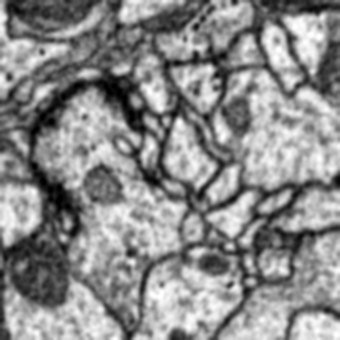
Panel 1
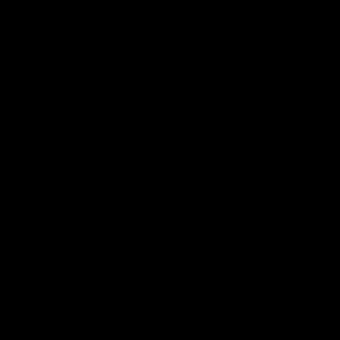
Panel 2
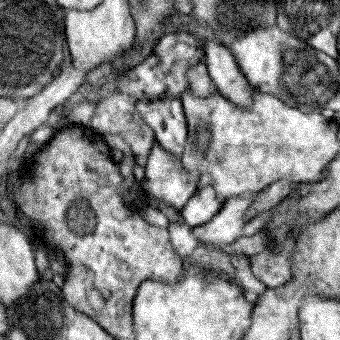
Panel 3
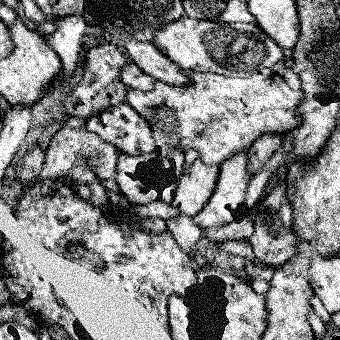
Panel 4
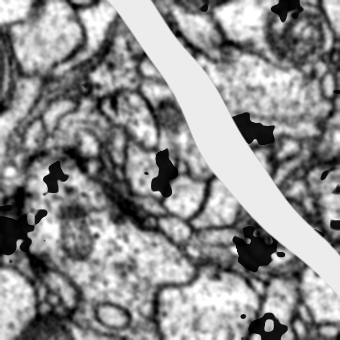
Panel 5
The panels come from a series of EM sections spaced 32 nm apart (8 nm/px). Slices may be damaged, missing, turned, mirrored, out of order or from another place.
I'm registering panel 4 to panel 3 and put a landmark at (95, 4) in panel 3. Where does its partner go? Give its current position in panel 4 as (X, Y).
(10, 50)

